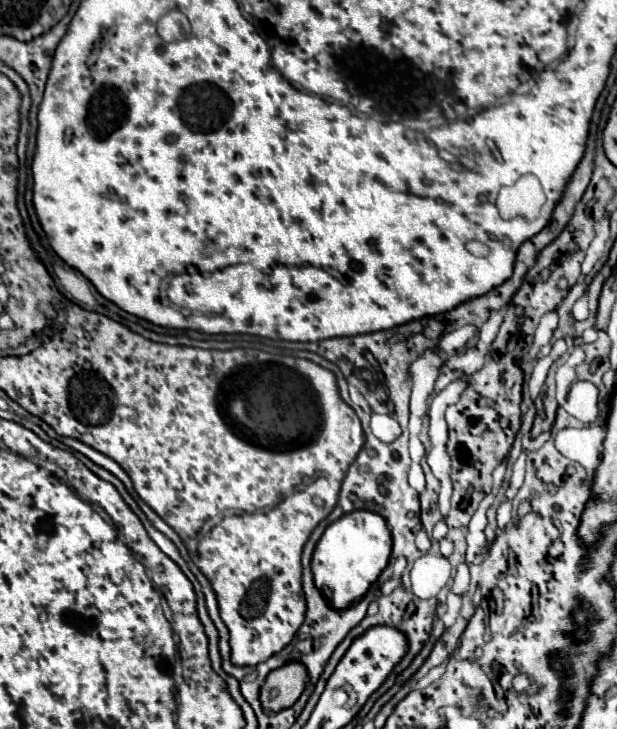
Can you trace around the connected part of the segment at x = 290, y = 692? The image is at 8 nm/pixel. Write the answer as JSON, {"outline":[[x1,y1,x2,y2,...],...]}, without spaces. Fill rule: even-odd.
{"outline":[[296,662,272,670,260,690,260,702,264,712,280,712,284,708,290,708,300,698,304,682,306,682,306,670],[270,690,278,690,280,694,276,698,268,698]]}

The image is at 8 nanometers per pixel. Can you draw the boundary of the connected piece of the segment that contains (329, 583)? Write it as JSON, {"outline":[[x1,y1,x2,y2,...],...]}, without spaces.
{"outline":[[356,510,332,522,322,534,312,556,312,576,316,588,322,590,334,610,346,610,360,602,366,592,378,582,382,570,388,566,392,552,392,538,382,516]]}

